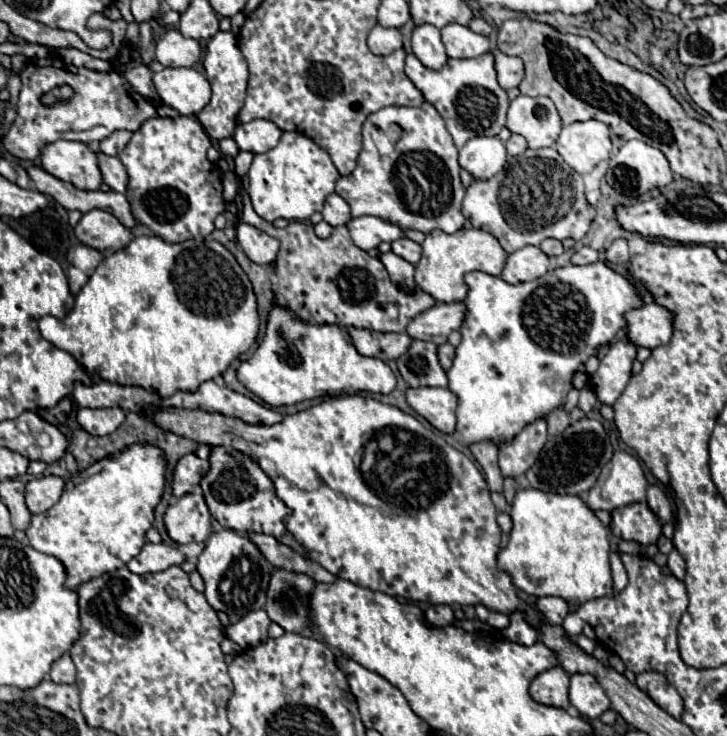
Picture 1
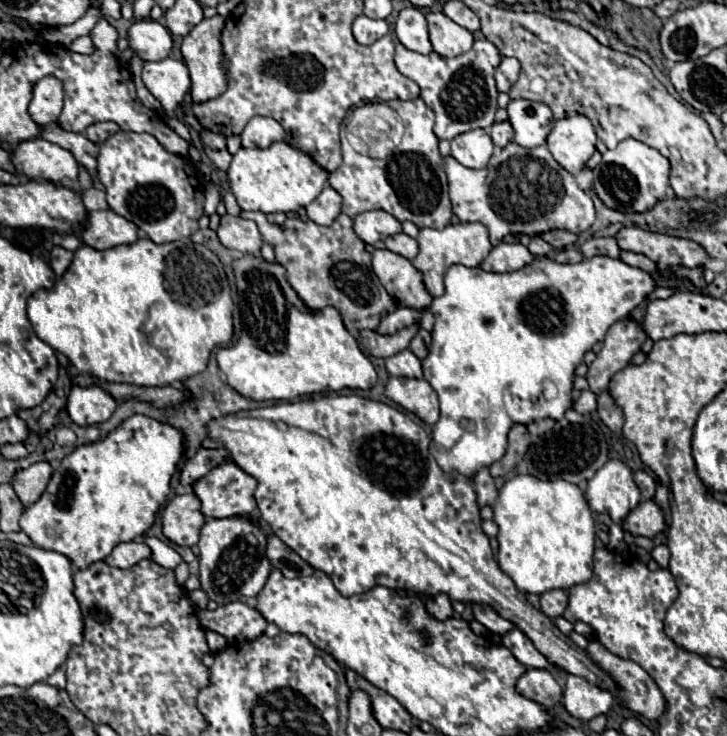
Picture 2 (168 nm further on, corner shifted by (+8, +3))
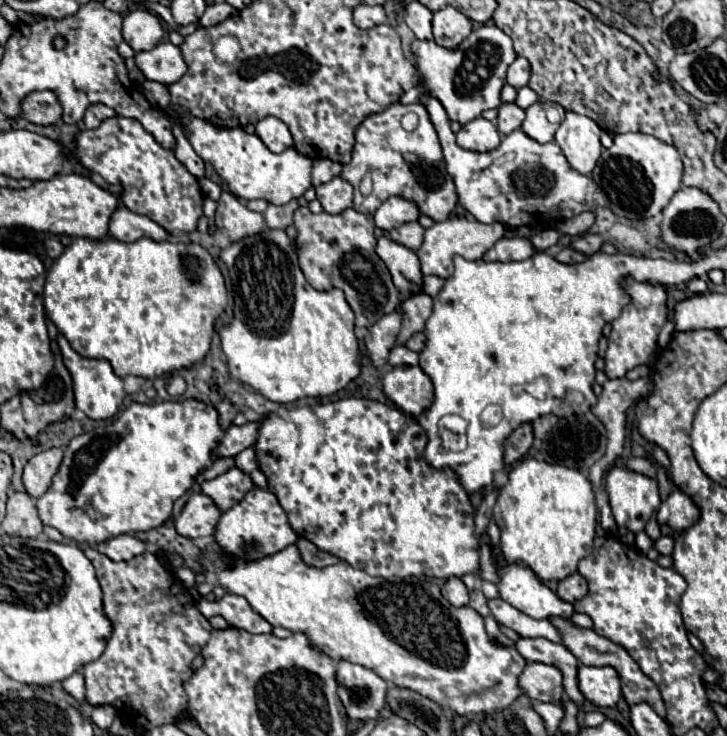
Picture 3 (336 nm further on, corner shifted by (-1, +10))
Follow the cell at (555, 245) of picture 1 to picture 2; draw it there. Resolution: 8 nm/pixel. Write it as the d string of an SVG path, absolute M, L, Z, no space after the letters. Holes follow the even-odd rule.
M532 238L532 242L528 244L528 250L534 254L534 256L548 256L552 246L548 242L544 242L542 238Z

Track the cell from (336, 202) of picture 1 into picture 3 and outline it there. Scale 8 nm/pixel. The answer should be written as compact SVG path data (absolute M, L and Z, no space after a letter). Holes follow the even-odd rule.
M335 177L333 181L319 185L315 191L317 191L317 201L323 205L327 213L337 215L353 207L353 187L341 177Z

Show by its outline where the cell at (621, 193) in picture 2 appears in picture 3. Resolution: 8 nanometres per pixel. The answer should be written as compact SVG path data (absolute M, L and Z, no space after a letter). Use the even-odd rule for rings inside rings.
M623 133L615 135L613 147L603 151L591 177L605 191L609 209L613 213L629 219L651 219L659 215L679 191L683 163L673 145L645 133Z

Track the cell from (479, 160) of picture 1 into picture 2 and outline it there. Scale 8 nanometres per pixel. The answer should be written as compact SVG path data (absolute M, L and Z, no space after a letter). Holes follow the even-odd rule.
M482 128L464 132L464 136L456 136L450 144L452 144L450 154L468 168L486 168L494 152L492 138Z

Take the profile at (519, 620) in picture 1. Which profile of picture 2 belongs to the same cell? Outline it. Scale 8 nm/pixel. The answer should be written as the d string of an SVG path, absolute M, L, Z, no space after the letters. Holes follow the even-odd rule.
M512 630L508 636L502 636L502 644L514 654L518 662L522 662L528 668L542 668L542 670L560 670L556 664L548 662L548 658L538 652L532 644L532 640L522 630Z

